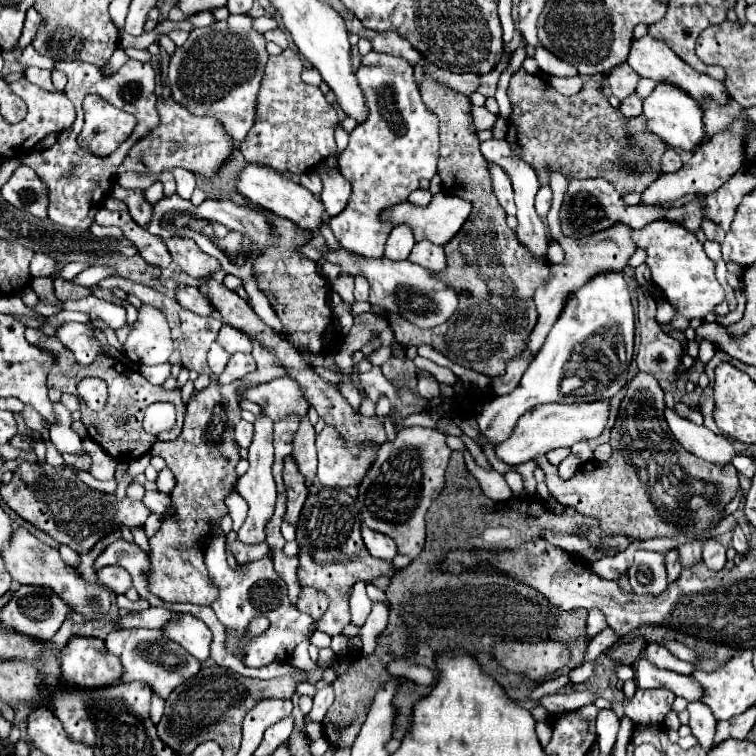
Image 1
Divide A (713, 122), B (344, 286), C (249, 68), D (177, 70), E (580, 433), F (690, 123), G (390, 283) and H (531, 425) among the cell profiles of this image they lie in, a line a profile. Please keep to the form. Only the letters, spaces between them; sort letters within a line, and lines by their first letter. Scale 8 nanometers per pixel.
A
B
C D
E H
F
G

